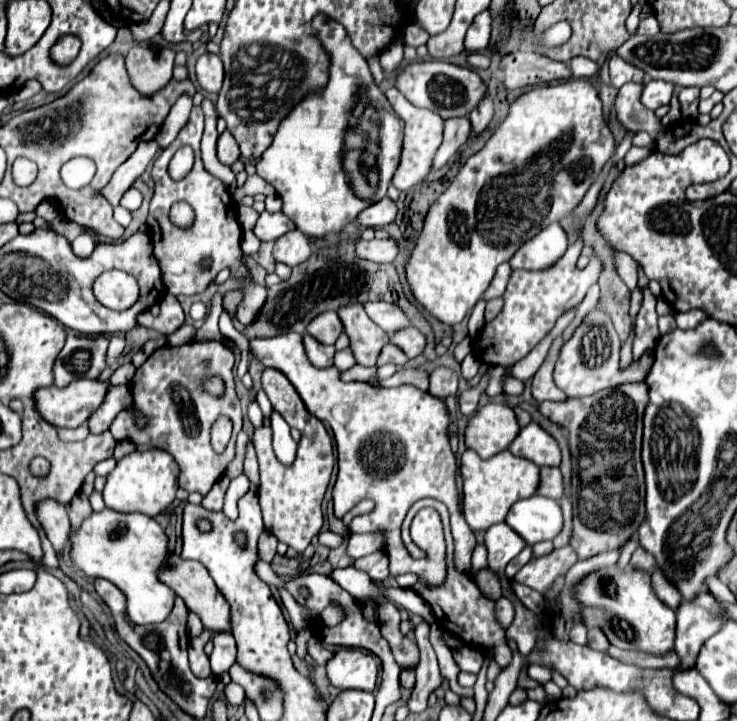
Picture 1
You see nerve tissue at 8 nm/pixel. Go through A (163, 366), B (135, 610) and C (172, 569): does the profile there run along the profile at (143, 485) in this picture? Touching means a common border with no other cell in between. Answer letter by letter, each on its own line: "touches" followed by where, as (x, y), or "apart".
A: touches (168, 452)
B: touches (131, 512)
C: apart

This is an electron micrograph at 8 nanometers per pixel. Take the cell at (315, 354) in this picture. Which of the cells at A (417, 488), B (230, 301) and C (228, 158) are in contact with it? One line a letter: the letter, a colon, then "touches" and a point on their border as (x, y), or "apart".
A: touches (309, 358)
B: apart
C: apart

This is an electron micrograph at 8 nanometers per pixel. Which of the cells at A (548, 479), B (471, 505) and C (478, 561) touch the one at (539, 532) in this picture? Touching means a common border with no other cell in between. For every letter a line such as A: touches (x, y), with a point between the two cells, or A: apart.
A: touches (547, 497)
B: touches (515, 502)
C: apart

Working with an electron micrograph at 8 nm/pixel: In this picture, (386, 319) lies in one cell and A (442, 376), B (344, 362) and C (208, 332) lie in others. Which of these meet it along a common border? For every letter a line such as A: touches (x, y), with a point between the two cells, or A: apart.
A: apart
B: apart
C: apart

